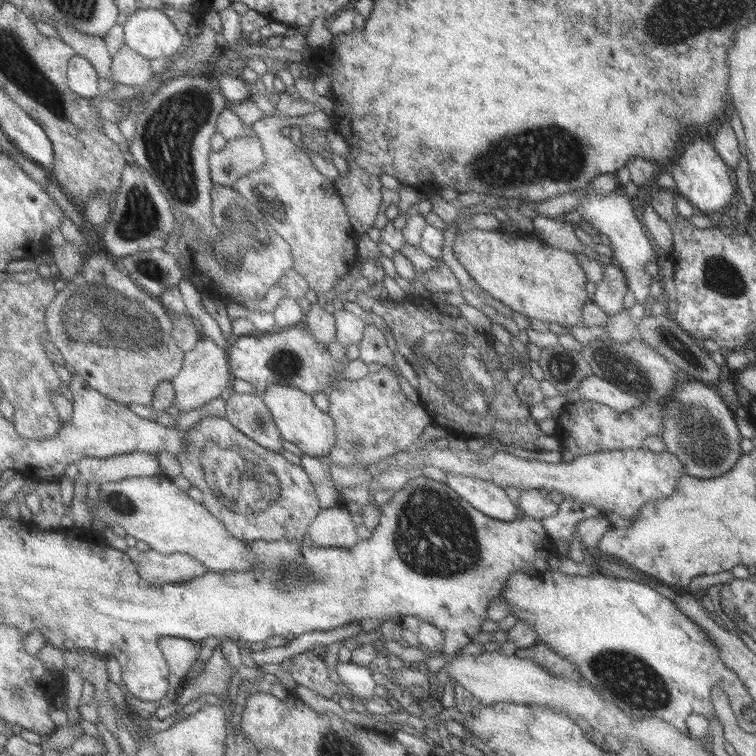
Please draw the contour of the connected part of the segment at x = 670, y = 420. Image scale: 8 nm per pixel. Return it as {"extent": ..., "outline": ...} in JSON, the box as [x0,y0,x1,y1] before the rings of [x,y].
{"extent":[659,382,742,479],"outline":[[[701,382],[677,383],[669,396],[665,396],[660,402],[661,405],[661,432],[659,438],[665,445],[665,451],[670,452],[679,459],[684,468],[684,473],[697,479],[710,479],[711,477],[721,476],[735,464],[735,461],[742,455],[739,442],[741,434],[735,426],[734,413],[725,406],[721,397]]]}

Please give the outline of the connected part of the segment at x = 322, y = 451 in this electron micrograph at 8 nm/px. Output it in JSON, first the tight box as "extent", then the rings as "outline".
{"extent":[263,384,334,458],"outline":[[[276,384],[266,391],[263,398],[279,427],[281,436],[287,442],[294,443],[303,454],[313,458],[327,457],[327,452],[330,452],[334,444],[334,421],[329,414],[323,414],[313,406],[311,395],[297,388]]]}

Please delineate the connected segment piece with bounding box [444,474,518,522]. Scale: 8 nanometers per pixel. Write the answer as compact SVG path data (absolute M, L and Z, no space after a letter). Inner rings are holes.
M445 474L445 486L448 486L462 501L467 502L477 512L500 520L511 522L518 512L516 504L505 495L503 488L473 476Z

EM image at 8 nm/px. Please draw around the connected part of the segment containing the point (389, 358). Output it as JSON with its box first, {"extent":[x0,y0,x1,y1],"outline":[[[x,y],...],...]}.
{"extent":[358,324,393,367],"outline":[[[373,324],[364,325],[363,334],[358,342],[358,358],[367,364],[379,364],[393,367],[393,355],[391,350],[385,345],[383,333]]]}

